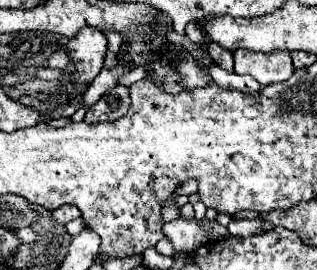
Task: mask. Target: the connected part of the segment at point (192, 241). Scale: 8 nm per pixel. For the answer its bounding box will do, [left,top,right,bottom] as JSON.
[162,217,210,253]

